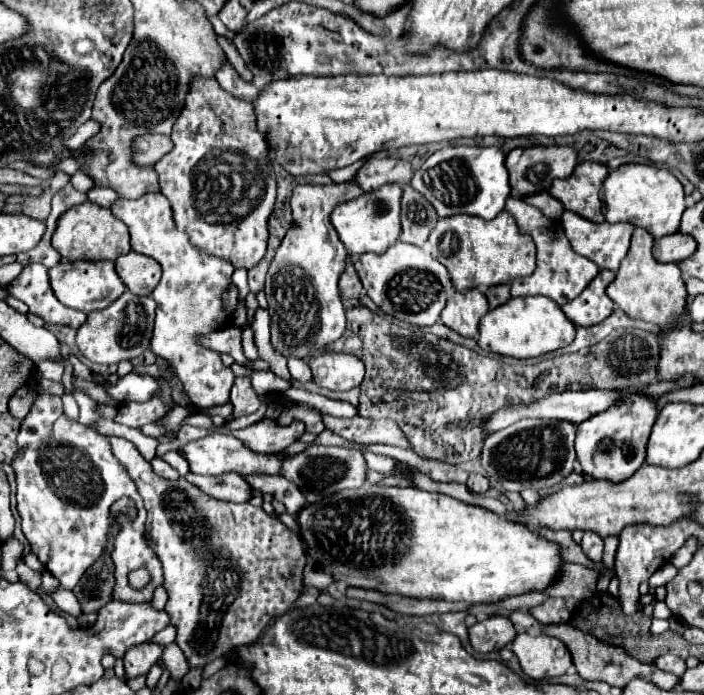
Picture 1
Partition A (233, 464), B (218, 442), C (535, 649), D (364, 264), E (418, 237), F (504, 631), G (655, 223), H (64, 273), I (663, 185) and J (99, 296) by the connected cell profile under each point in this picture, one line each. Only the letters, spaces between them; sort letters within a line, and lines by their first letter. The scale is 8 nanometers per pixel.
A B
C
D
E
F
G I
H J

